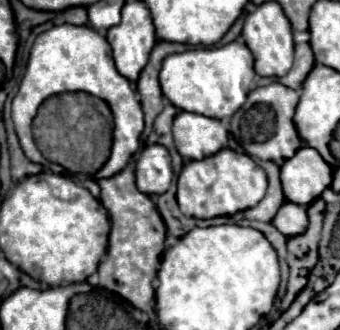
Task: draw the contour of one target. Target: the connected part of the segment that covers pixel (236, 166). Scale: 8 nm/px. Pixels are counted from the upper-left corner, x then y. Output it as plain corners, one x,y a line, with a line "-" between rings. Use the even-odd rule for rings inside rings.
230,148
220,150
204,160
186,162
178,176
178,204
184,216
192,218
214,218
232,216
236,212
248,210
262,200
266,194
266,174
264,170
246,154
234,152

